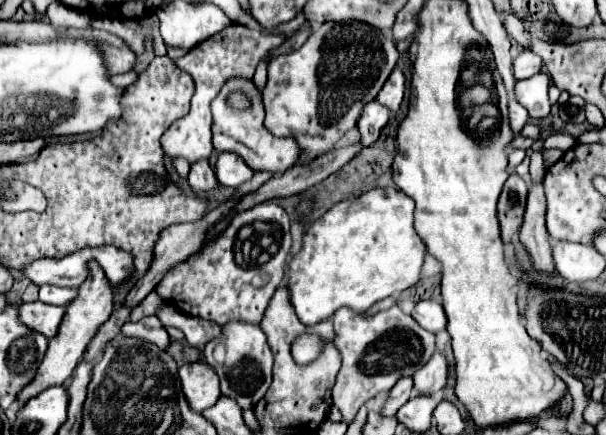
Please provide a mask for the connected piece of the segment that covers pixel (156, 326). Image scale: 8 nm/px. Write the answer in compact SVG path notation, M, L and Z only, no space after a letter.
M145 316L139 322L127 322L121 328L121 334L125 334L125 336L139 336L143 340L151 340L153 344L161 346L163 350L167 350L169 344L171 344L171 338L169 338L165 326L159 324L159 320L155 316Z

